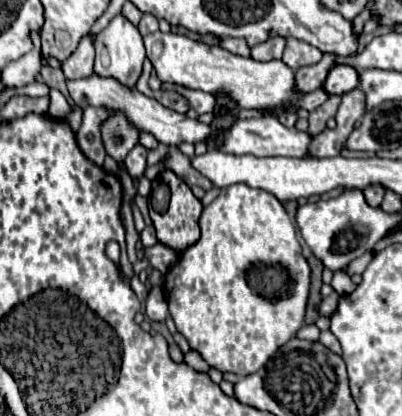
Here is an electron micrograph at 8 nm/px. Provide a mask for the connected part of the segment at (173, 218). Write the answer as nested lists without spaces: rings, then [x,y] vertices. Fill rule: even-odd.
[[[163,171],[159,179],[171,189],[171,201],[165,213],[151,211],[157,239],[173,251],[183,253],[183,249],[195,245],[195,241],[201,237],[199,215],[203,207],[201,201],[185,185],[185,181],[173,171]]]

